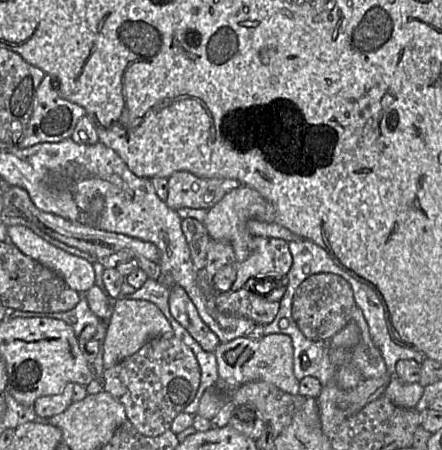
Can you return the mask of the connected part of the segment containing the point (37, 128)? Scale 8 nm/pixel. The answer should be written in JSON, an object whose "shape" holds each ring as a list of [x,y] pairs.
{"shape":[[[45,74],[35,97],[35,108],[30,118],[26,137],[18,148],[38,143],[57,143],[71,138],[78,121],[86,114],[80,105],[63,98],[52,86],[52,77]]]}

